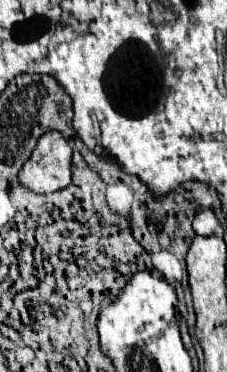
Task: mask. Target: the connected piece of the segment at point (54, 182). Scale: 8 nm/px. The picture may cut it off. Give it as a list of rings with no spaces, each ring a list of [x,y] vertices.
[[[47,131],[17,173],[19,183],[35,193],[53,193],[71,183],[71,147],[59,131]]]

